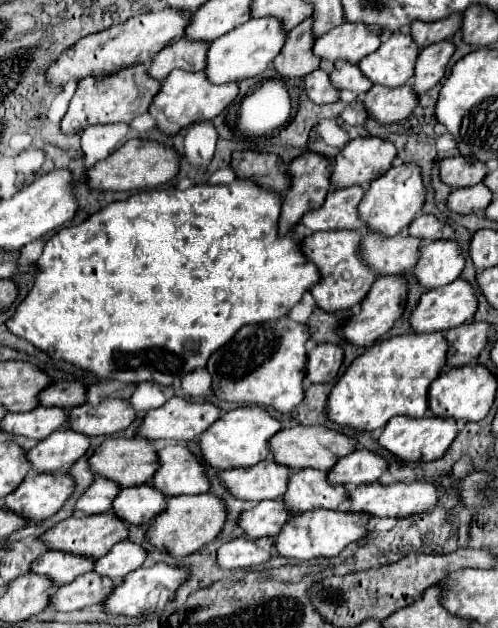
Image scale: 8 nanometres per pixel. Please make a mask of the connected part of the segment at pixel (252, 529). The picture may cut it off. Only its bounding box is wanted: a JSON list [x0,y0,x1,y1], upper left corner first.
[240,501,292,539]

